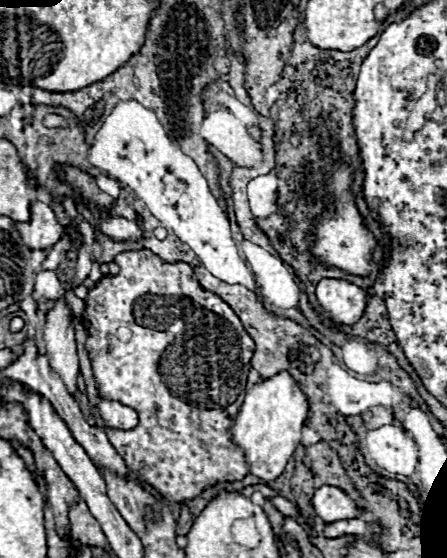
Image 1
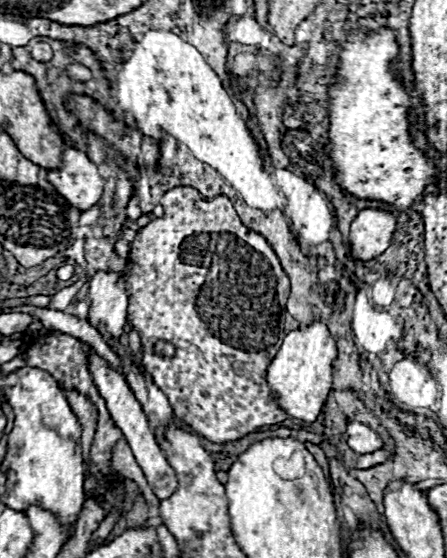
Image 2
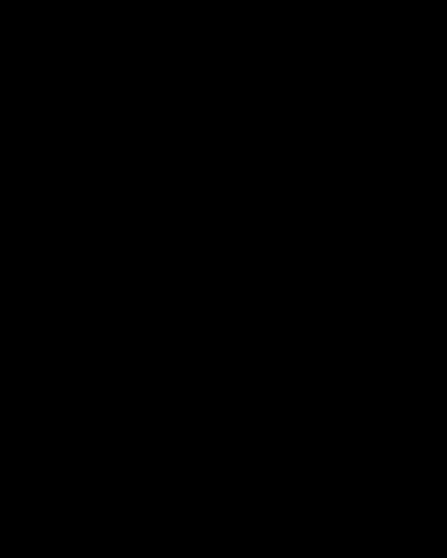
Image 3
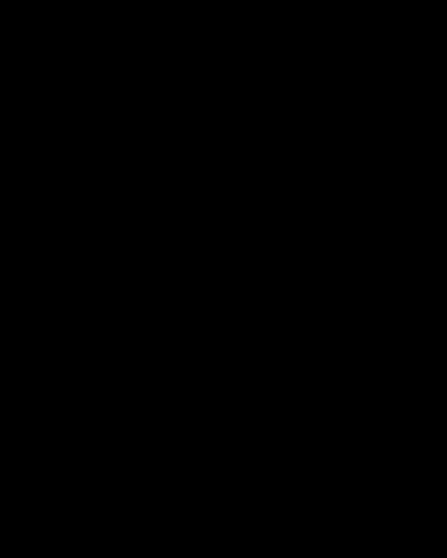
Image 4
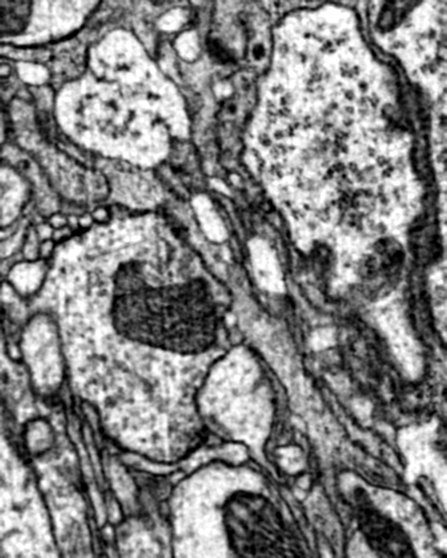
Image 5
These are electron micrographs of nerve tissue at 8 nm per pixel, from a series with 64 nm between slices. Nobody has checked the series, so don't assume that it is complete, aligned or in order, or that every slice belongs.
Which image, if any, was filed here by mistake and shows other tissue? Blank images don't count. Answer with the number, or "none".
none

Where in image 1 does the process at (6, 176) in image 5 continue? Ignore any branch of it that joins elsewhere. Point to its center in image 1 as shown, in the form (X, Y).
(42, 232)

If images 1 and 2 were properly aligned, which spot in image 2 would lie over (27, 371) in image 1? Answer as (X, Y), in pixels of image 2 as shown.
(77, 310)

